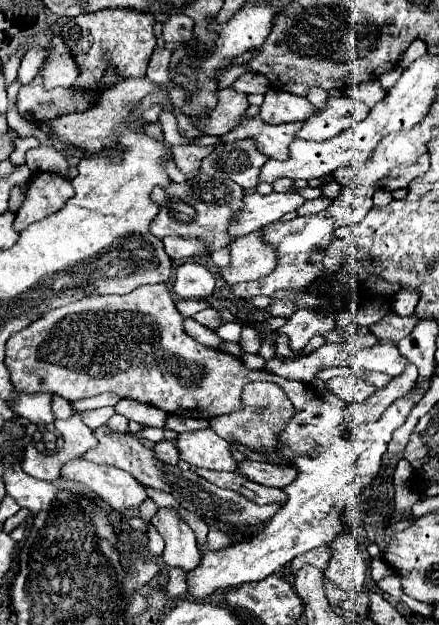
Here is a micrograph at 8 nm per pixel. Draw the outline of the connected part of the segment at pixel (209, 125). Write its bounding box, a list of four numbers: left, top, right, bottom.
[193,88,249,136]

